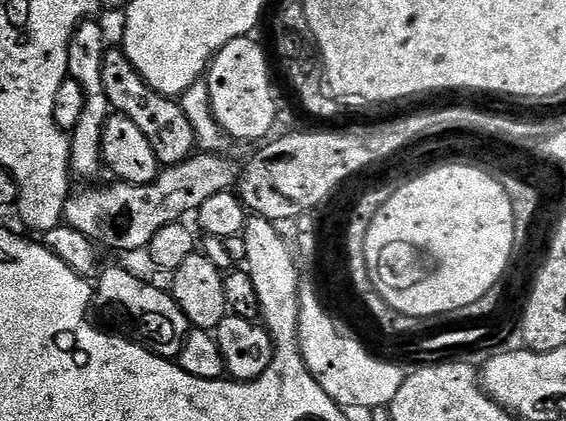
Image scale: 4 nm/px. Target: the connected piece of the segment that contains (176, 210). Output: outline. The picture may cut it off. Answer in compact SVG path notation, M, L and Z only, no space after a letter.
M199 151L184 162L163 167L158 177L147 184L113 182L107 188L75 191L66 201L64 223L103 249L138 252L142 248L143 251L149 249L152 238L156 238L156 233L164 230L164 226L185 221L186 215L197 213L208 198L231 191L237 185L239 175L239 165L234 165L226 154Z

